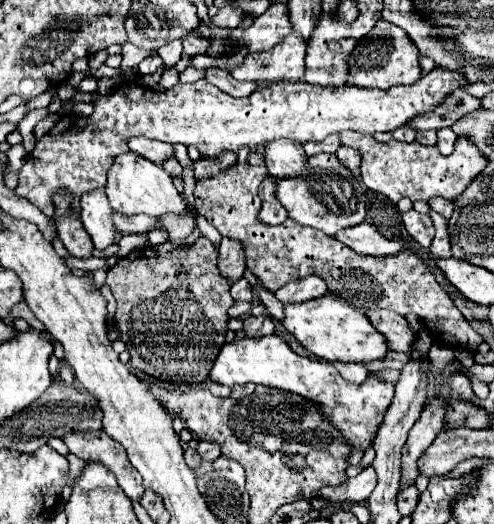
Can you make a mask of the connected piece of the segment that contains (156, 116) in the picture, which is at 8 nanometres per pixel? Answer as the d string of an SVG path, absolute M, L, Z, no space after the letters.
M434 68L420 76L416 84L394 86L390 90L368 90L348 84L340 88L320 88L298 80L266 84L246 98L232 98L206 80L176 84L166 94L136 82L122 82L112 94L96 98L90 118L64 116L36 142L32 156L26 158L20 170L16 194L30 200L46 216L54 216L52 196L68 188L74 196L72 210L80 212L80 196L106 186L106 172L114 156L128 152L126 140L134 136L170 144L194 144L202 156L212 158L224 150L238 152L240 146L258 148L274 138L290 138L304 144L308 140L322 142L326 136L342 130L356 130L360 134L394 132L410 124L416 116L432 112L446 96L466 84L470 84L466 76L448 68Z

